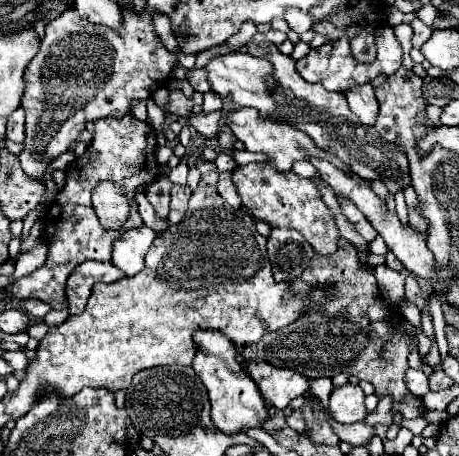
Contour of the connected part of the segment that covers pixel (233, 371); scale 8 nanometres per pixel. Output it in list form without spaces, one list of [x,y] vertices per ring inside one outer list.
[[[209,330],[195,334],[193,340],[199,344],[193,368],[209,392],[211,418],[215,426],[225,434],[239,434],[243,432],[243,428],[263,428],[263,422],[269,416],[265,402],[255,382],[245,374],[243,366],[237,362],[237,350],[233,342],[229,342],[229,338],[225,338],[221,332]]]

